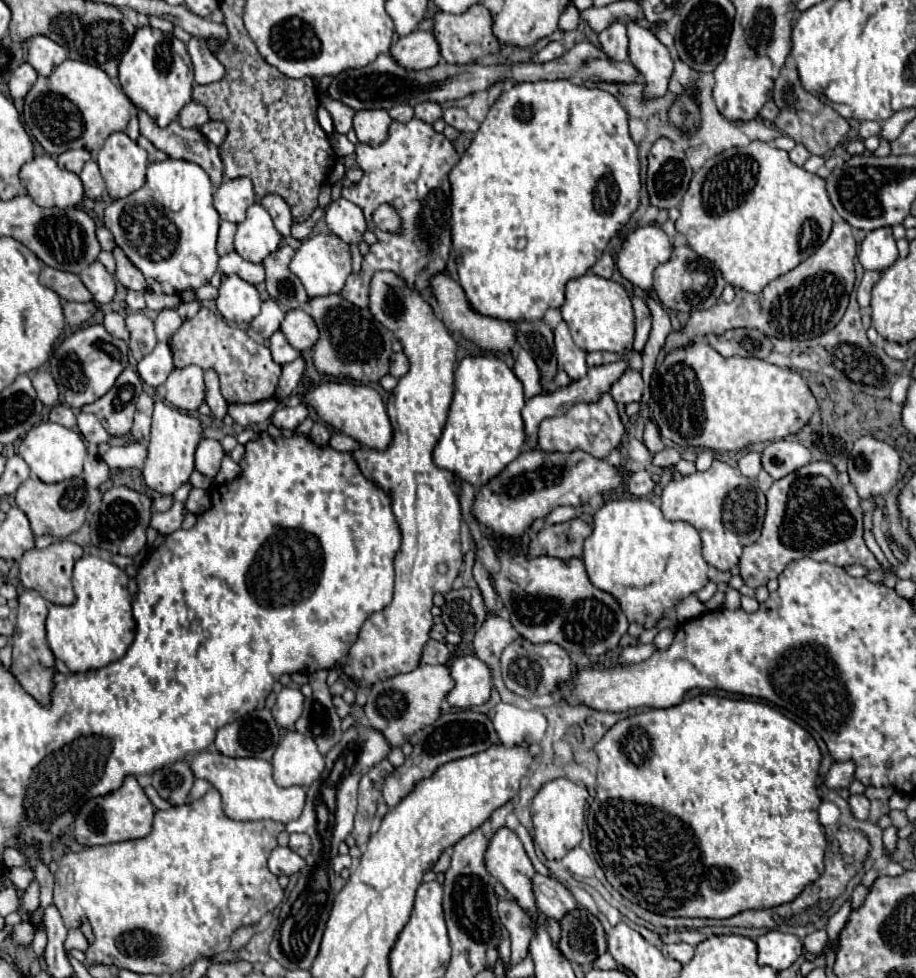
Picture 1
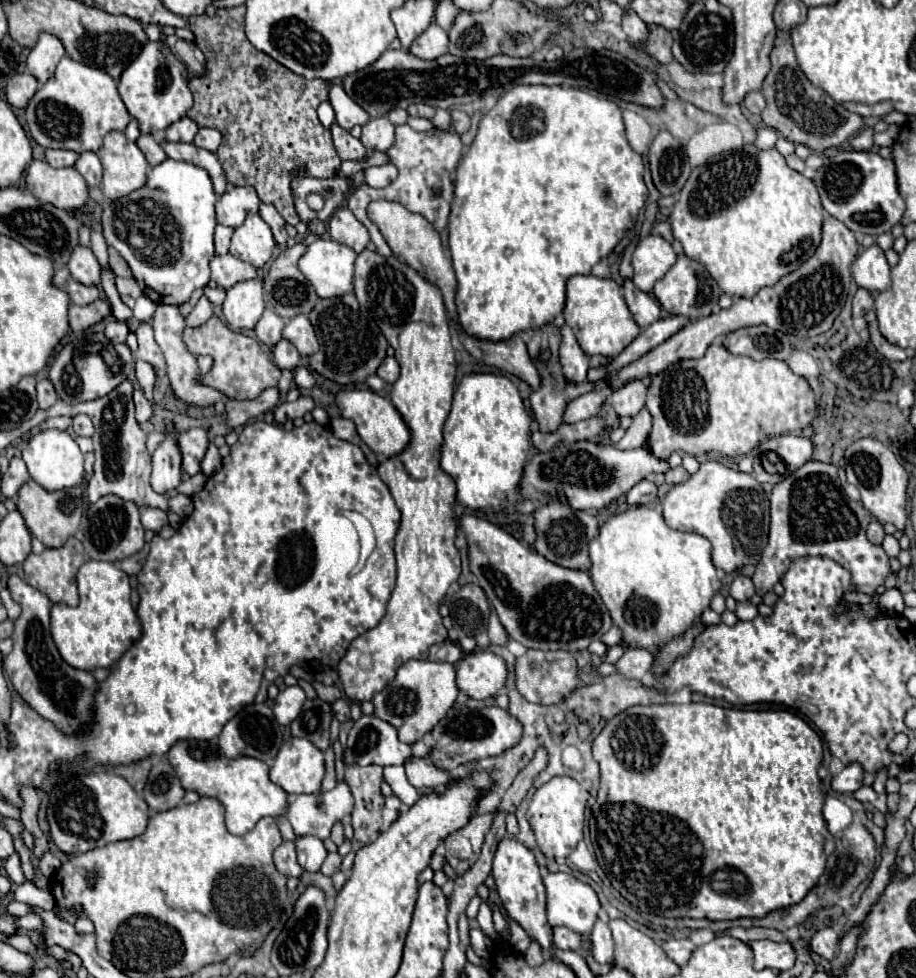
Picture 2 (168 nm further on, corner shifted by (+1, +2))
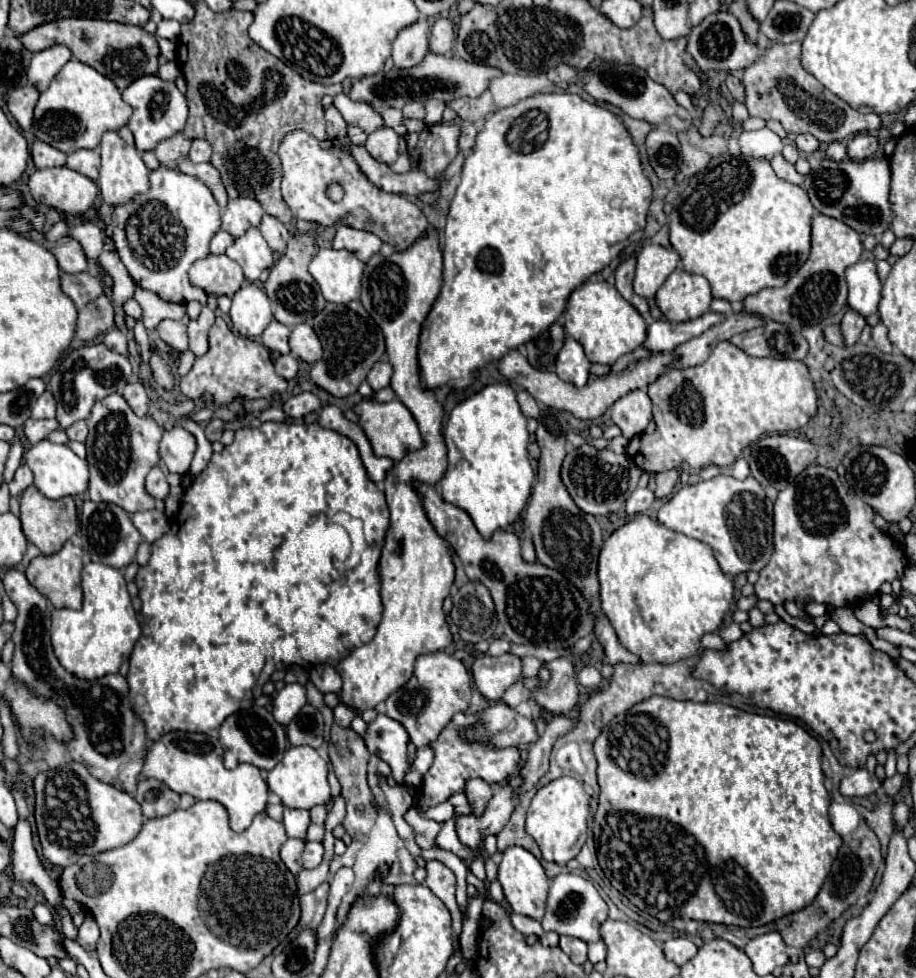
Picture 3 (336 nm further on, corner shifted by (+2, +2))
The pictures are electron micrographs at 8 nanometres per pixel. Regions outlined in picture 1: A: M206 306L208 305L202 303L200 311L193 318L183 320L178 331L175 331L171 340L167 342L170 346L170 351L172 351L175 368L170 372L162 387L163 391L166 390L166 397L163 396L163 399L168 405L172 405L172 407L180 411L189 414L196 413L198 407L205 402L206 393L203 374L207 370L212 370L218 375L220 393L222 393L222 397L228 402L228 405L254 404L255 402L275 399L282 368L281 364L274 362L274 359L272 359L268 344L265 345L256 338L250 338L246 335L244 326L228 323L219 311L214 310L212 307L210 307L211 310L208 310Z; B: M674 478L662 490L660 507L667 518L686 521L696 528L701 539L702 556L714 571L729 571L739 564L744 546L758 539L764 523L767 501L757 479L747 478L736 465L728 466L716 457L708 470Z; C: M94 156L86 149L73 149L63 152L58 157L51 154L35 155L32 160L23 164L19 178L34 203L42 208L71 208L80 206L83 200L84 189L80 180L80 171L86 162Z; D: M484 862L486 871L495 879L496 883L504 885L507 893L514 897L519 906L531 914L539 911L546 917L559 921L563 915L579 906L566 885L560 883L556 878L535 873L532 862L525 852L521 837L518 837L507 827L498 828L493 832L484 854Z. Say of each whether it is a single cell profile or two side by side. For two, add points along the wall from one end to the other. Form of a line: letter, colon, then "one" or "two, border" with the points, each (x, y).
A: two, border (175, 367), (181, 368), (194, 364), (204, 371)
B: one
C: two, border (56, 158), (56, 163), (60, 167), (78, 175)
D: two, border (535, 873), (530, 879), (530, 886), (537, 910)

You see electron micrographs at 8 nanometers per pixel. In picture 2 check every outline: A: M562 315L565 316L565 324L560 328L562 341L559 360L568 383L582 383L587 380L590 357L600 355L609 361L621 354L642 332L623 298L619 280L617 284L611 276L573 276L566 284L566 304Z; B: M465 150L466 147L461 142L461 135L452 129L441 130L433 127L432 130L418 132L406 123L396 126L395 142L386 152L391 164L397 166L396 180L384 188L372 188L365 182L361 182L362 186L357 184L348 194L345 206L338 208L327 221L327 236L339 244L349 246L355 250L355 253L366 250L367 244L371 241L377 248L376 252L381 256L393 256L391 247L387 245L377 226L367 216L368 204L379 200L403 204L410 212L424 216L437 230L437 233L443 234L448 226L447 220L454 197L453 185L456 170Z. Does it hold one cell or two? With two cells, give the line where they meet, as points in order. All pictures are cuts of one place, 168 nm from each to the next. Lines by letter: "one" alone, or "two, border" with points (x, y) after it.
A: two, border (565, 323), (575, 336), (579, 347), (589, 357)
B: two, border (345, 206), (364, 226), (370, 240)

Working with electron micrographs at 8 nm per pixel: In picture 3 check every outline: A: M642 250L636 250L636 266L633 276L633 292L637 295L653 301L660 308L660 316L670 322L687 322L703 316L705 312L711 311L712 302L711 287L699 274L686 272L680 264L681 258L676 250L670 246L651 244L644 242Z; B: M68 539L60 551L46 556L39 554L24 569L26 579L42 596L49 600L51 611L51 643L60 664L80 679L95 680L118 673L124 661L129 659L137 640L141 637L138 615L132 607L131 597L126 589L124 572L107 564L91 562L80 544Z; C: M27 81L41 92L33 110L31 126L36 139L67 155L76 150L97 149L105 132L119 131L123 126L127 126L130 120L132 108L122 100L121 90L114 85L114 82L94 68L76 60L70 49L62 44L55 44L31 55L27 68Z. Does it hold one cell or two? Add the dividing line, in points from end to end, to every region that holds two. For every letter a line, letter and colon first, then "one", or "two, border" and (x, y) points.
A: two, border (679, 263), (656, 290), (653, 300)
B: two, border (88, 560), (80, 570), (82, 605), (77, 609), (72, 607), (52, 608)
C: two, border (72, 56), (55, 75), (41, 93)

